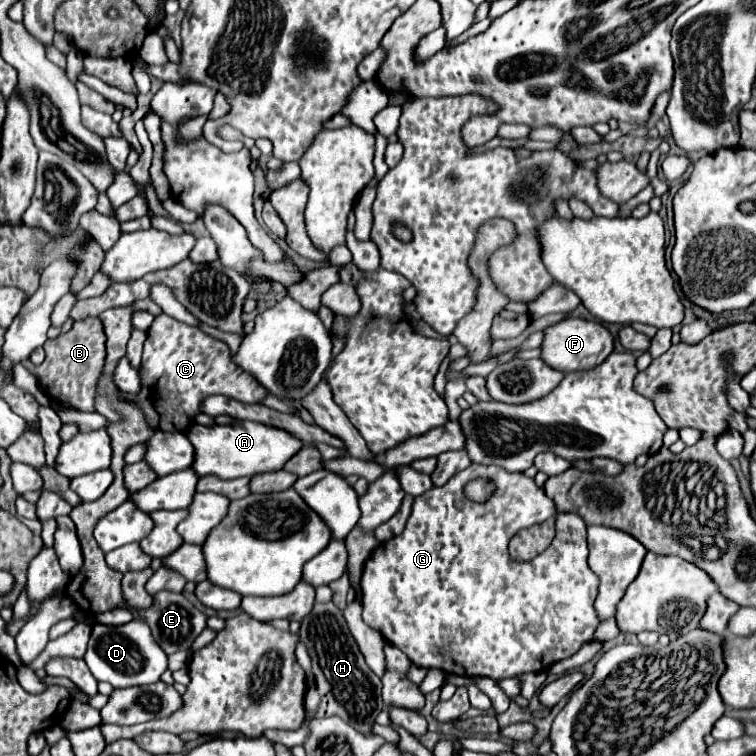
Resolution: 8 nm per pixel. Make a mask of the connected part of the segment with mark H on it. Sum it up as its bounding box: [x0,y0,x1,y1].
[301,604,383,736]

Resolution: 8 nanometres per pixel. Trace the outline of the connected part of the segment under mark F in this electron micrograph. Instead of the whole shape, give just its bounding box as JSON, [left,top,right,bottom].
[541,316,613,372]

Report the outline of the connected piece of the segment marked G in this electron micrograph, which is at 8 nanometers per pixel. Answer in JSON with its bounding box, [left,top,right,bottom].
[361,464,601,678]

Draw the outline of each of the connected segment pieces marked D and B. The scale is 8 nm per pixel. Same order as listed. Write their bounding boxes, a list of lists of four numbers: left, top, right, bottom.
[[85,620,167,688],[21,318,105,412]]

